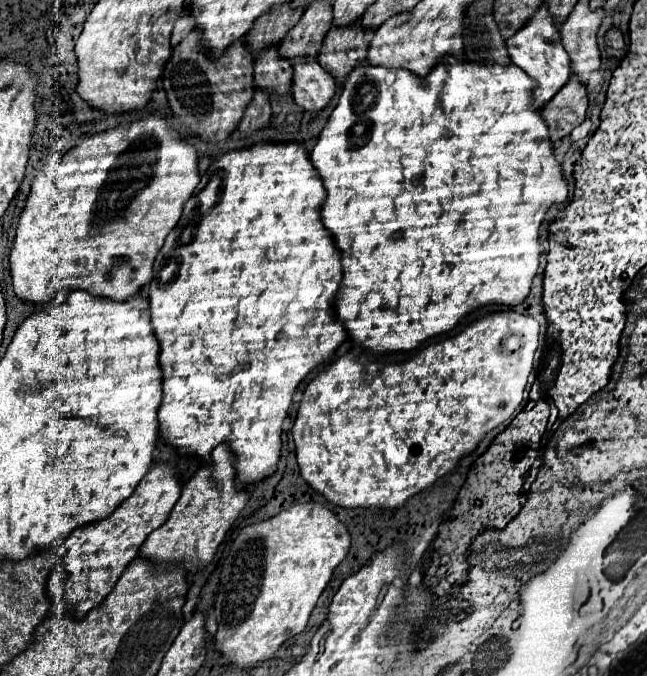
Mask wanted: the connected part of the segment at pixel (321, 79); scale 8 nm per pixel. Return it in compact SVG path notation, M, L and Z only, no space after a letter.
M318 62L294 64L294 102L312 118L330 104L334 94L336 82Z

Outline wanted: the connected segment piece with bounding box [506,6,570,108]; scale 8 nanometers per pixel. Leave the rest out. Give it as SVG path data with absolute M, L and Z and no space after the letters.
M540 6L534 18L518 34L506 40L506 48L512 64L522 68L534 80L534 108L544 108L544 104L550 102L556 92L570 80L570 58L560 42L560 26L554 26L554 20L548 14L546 6Z

